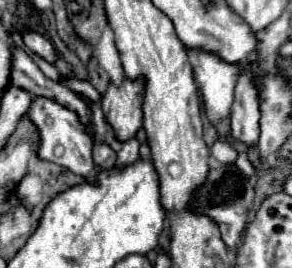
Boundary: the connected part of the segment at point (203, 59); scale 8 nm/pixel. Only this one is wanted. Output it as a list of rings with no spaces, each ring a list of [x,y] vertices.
[[[202,49],[190,51],[196,57],[194,81],[202,93],[204,115],[216,127],[230,117],[240,65],[228,65],[228,61],[220,61],[216,53],[204,53]]]

